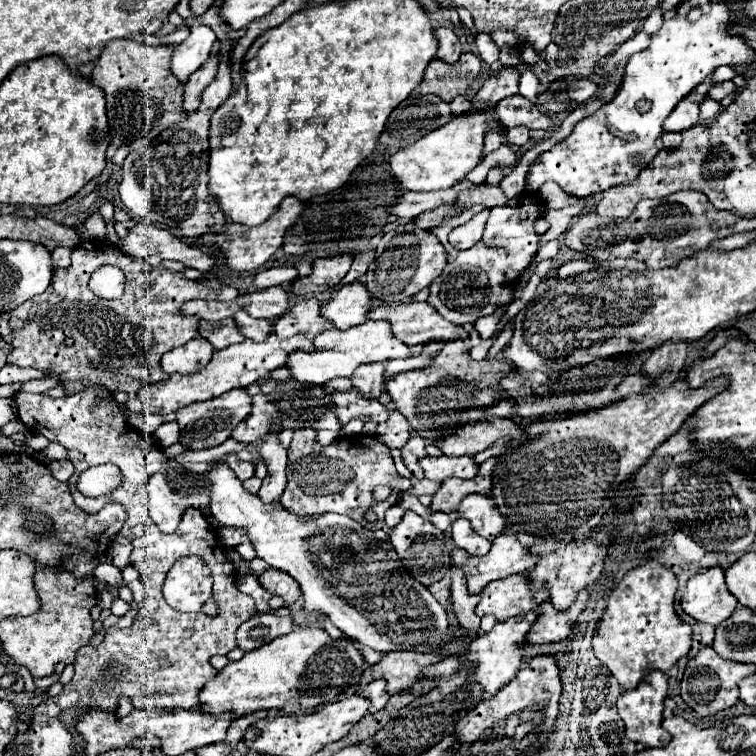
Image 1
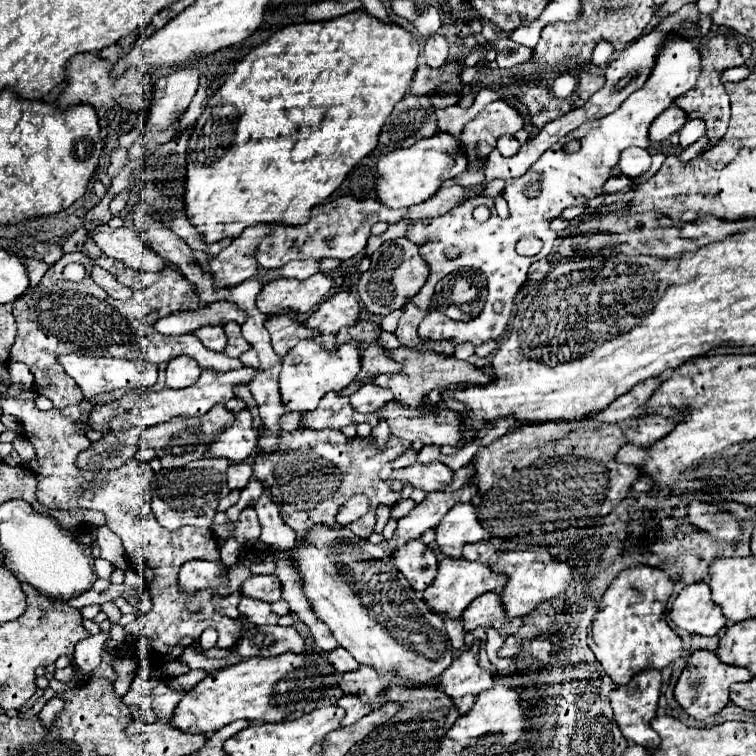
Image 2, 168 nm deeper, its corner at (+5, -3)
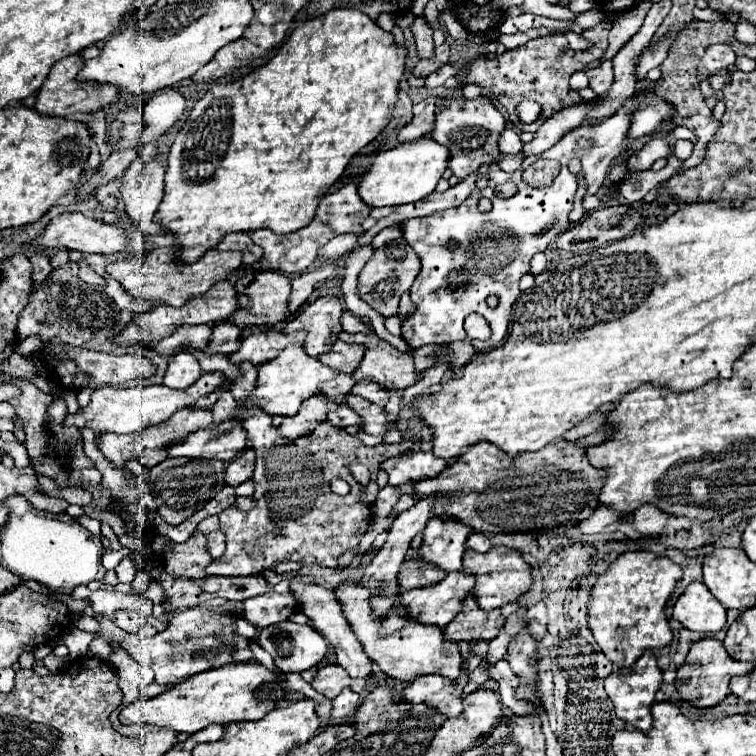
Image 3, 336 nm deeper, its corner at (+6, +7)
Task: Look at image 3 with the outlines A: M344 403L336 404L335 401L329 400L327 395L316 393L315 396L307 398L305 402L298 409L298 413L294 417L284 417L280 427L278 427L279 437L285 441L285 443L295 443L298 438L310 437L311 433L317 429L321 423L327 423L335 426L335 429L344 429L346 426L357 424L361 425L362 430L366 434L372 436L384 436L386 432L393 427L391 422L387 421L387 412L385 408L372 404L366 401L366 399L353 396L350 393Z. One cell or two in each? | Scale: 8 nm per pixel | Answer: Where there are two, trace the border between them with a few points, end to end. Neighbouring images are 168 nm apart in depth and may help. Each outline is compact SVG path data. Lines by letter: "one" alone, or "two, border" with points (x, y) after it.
A: two, border (344, 403), (358, 415), (361, 424)

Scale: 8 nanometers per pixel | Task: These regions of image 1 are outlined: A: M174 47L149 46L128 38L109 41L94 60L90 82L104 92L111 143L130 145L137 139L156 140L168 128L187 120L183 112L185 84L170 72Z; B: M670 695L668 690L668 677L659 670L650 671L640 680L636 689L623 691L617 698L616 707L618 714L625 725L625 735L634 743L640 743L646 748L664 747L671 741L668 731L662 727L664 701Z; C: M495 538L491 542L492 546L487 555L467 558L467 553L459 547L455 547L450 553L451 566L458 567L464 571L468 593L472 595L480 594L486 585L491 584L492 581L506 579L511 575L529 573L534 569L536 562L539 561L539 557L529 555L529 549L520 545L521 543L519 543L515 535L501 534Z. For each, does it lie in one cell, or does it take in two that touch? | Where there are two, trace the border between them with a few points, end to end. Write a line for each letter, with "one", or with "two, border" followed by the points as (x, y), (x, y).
A: one
B: one
C: one

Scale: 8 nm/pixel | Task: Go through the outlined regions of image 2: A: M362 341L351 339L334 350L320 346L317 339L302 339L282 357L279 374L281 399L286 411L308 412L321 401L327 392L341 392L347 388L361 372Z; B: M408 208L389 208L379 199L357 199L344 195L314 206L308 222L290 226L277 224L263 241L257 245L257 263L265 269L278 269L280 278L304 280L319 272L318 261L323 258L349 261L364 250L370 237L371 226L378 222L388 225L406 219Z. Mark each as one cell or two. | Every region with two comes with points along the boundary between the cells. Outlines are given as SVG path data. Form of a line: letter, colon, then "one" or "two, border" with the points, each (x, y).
A: one
B: two, border (318, 260), (316, 258), (290, 260), (277, 268)

